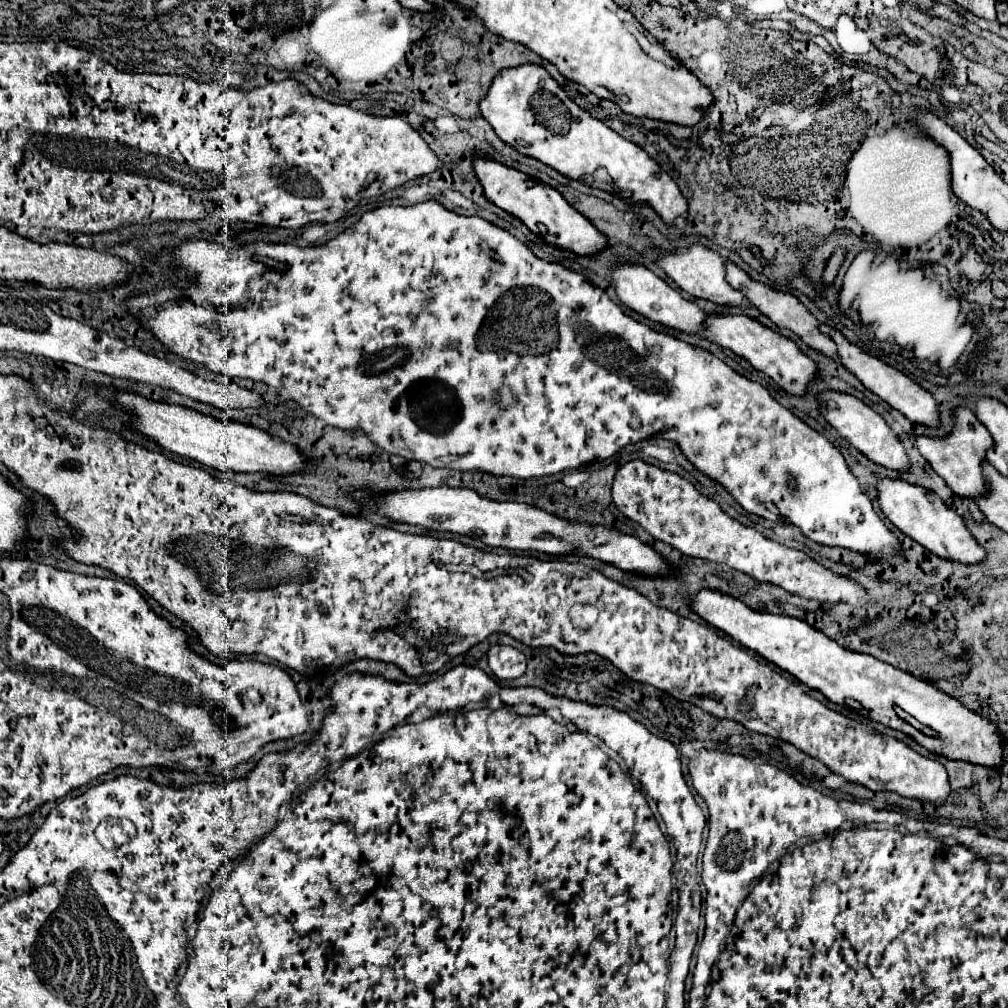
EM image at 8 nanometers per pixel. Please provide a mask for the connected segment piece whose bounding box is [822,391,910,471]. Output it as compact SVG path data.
M826 391L826 393L822 393L822 399L830 407L830 411L826 411L828 423L846 441L850 441L860 453L864 453L870 461L874 461L876 465L882 465L886 469L910 471L910 459L906 455L906 449L904 449L902 441L898 439L898 435L882 419L882 415L878 415L874 409L870 409L866 403L862 403L860 399L856 399L852 395L844 395L844 393L836 393L836 391Z

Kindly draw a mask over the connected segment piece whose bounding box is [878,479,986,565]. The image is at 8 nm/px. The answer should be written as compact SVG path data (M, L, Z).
M884 479L878 483L878 501L892 525L896 525L914 541L920 541L920 545L932 551L934 555L964 565L976 565L986 559L986 549L978 545L976 537L970 533L964 519L956 511L952 511L936 493L900 479Z

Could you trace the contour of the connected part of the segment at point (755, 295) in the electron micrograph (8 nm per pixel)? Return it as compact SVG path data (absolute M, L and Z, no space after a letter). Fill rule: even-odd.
M732 261L726 263L726 271L728 271L730 285L734 287L734 281L740 281L740 287L738 287L738 289L748 297L748 301L750 301L756 309L760 309L766 317L770 317L770 321L772 321L774 325L778 325L780 329L790 329L790 331L796 333L808 347L820 351L822 355L826 355L826 357L830 357L830 359L838 359L836 343L818 329L818 327L820 327L818 319L816 319L794 295L790 295L790 293L780 293L780 291L772 291L772 289L766 287L764 283L758 283L758 281L754 281L754 279L750 279L750 277L748 277L740 267L736 267Z

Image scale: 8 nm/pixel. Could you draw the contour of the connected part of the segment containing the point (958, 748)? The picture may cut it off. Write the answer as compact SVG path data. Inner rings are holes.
M704 589L694 597L692 609L710 625L726 631L732 639L756 651L764 659L776 663L780 669L788 671L804 685L822 691L832 703L844 705L844 699L852 697L858 703L862 703L862 707L870 713L872 721L904 731L906 735L914 737L922 747L926 747L932 753L944 755L948 759L968 761L974 765L996 767L996 769L1002 767L1004 737L998 725L982 717L980 713L964 707L958 699L946 695L944 691L936 689L928 681L922 681L902 669L896 669L890 663L884 663L872 655L850 651L838 645L836 641L828 639L822 631L810 627L802 619L754 611L746 607L742 601L728 597L724 593L714 593L710 589ZM894 705L898 705L912 717L916 717L920 723L936 729L940 737L926 737L906 721L898 719L894 713Z

